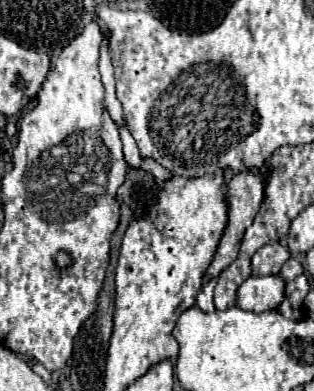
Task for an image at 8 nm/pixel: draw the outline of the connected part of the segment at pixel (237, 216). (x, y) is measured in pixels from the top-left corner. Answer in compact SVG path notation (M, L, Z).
M242 170L240 174L236 174L236 176L228 182L226 198L228 198L228 226L226 226L226 230L224 230L224 236L222 236L220 244L218 244L218 250L216 250L216 254L214 254L214 260L212 260L210 268L208 268L206 274L204 274L206 280L218 276L226 266L230 266L230 264L236 260L238 250L240 250L242 236L244 236L246 228L254 222L254 218L256 218L256 214L258 214L258 210L260 210L260 204L262 204L262 200L264 200L264 180L262 180L258 174L250 172L250 170Z

